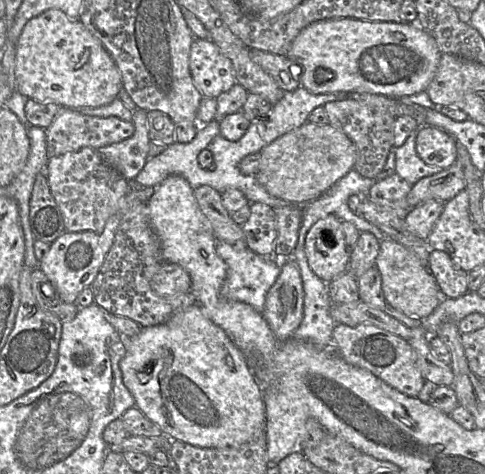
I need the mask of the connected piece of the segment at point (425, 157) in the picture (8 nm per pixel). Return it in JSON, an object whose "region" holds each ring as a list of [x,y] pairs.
{"region":[[[421,125],[417,130],[415,148],[418,156],[430,166],[448,168],[457,158],[457,141],[441,128]]]}

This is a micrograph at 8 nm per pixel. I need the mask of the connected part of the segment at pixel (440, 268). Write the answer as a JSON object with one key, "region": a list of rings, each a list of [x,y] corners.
{"region":[[[444,251],[430,252],[428,270],[435,278],[443,297],[457,298],[468,291],[469,272],[458,268]]]}

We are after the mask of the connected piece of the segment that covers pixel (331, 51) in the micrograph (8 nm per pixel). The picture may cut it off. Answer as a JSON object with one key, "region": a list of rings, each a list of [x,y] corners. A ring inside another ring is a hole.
{"region":[[[337,18],[305,27],[286,56],[300,66],[301,87],[311,94],[366,92],[401,98],[426,91],[442,52],[434,38],[416,24]],[[319,69],[333,72],[333,79],[318,83]]]}

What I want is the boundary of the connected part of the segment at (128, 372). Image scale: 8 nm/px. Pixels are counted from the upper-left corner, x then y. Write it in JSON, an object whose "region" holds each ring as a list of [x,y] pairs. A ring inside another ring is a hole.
{"region":[[[198,304],[176,313],[161,325],[143,327],[138,335],[127,339],[126,349],[126,354],[120,361],[123,383],[135,399],[135,407],[155,423],[163,434],[200,448],[226,449],[246,443],[257,430],[266,427],[263,392],[260,383],[256,379],[255,369],[252,369],[252,364],[248,361],[248,358],[234,345],[224,330],[215,325]]]}

